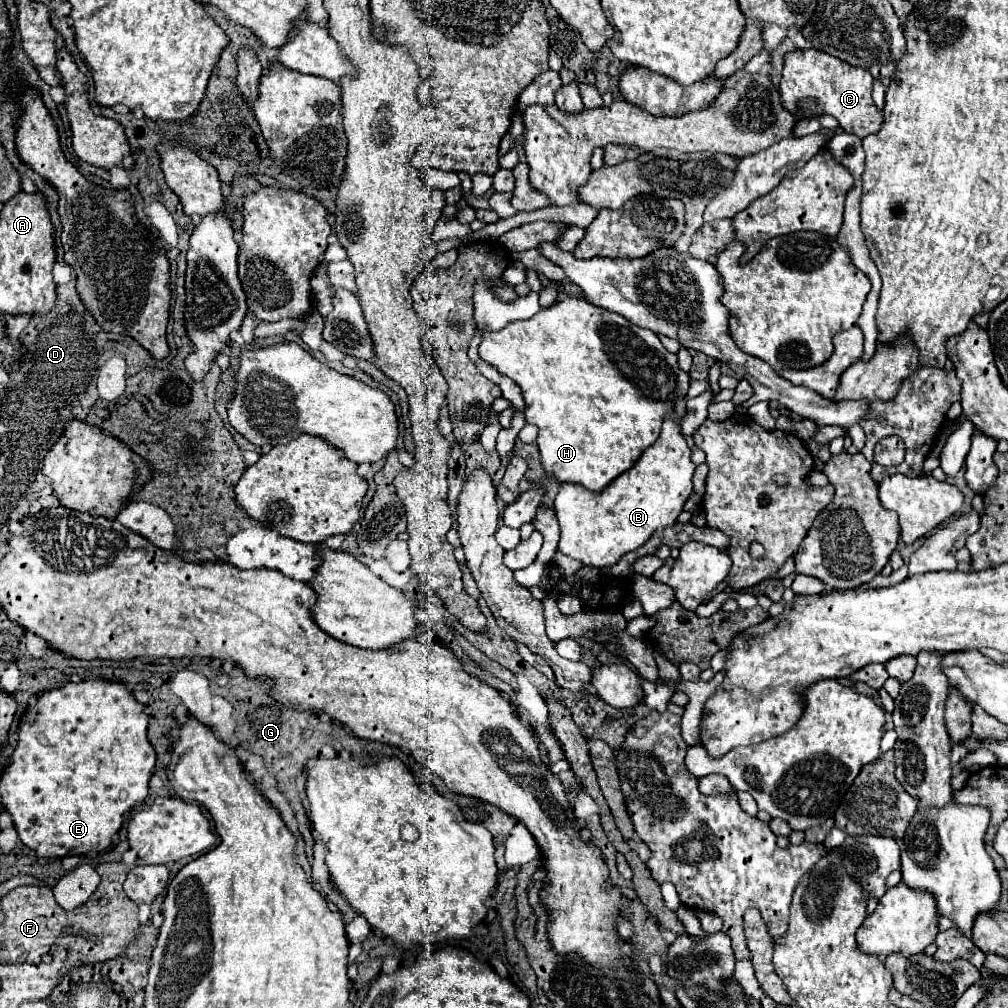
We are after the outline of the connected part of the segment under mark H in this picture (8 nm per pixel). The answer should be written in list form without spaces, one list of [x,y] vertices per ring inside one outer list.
[[[569,297],[561,303],[551,305],[549,309],[539,311],[535,317],[531,317],[527,321],[513,321],[497,333],[485,333],[483,341],[479,345],[479,357],[483,361],[495,365],[503,375],[513,379],[521,387],[521,393],[523,393],[523,399],[525,399],[525,421],[539,427],[537,447],[539,447],[539,453],[541,453],[541,463],[543,463],[543,469],[545,469],[547,483],[553,483],[553,481],[555,483],[577,483],[577,485],[583,485],[585,489],[595,491],[595,493],[605,489],[621,473],[629,471],[635,465],[635,461],[641,457],[641,453],[657,441],[665,415],[675,413],[675,401],[679,397],[687,399],[687,391],[689,391],[689,383],[691,383],[689,373],[679,369],[677,355],[669,353],[653,331],[631,325],[623,315],[609,313],[607,309],[599,309],[599,307],[591,305],[589,301],[585,301],[583,297]]]

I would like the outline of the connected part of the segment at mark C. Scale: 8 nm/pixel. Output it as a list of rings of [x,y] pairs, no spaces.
[[[797,49],[785,55],[785,67],[779,83],[781,105],[795,115],[795,119],[811,119],[819,115],[831,115],[839,121],[845,133],[867,137],[877,133],[883,123],[883,113],[871,99],[873,77],[861,67],[853,67],[833,55],[817,49]]]

